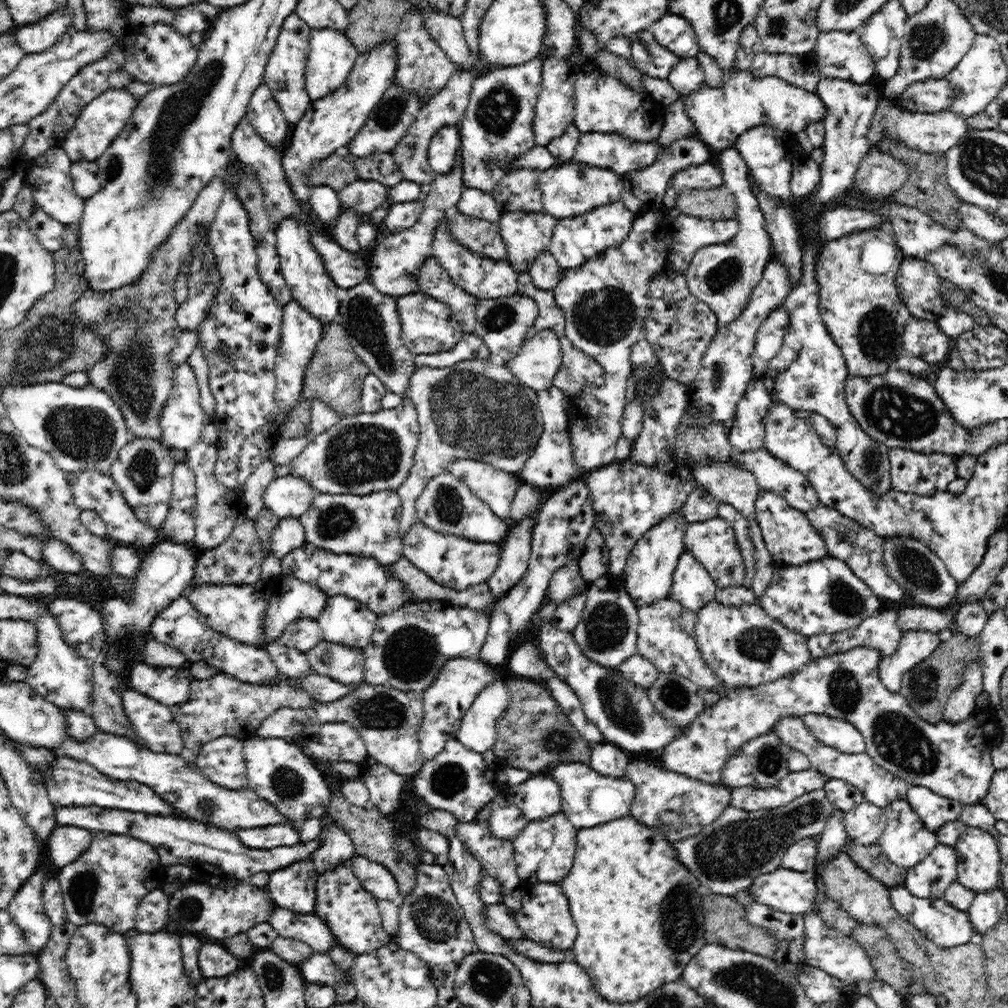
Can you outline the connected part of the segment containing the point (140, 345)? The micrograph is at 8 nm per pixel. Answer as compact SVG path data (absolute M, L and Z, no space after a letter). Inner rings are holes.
M220 175L214 176L200 190L194 204L168 234L168 240L152 254L148 268L134 284L96 292L85 282L80 298L73 304L79 323L87 330L95 330L108 348L108 354L86 371L90 385L106 392L119 406L124 423L128 424L128 431L132 431L135 438L153 438L166 448L170 446L162 439L161 410L173 390L175 368L169 362L169 356L183 331L175 319L179 303L171 283L179 273L179 266L190 262L192 246L196 246L204 232L209 230L225 190L225 182Z

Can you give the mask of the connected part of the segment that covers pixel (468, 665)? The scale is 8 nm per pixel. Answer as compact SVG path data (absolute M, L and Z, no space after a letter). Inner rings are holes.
M452 658L443 663L436 680L423 692L424 716L418 730L419 749L424 758L431 759L446 743L456 738L461 720L474 699L486 686L502 680L503 670L484 665L478 658Z

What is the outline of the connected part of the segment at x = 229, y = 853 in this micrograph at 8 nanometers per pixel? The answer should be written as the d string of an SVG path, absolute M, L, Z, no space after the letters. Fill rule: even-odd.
M58 806L54 808L55 820L62 826L77 826L92 832L104 832L116 835L128 835L148 843L154 847L160 863L164 868L172 865L194 865L196 862L208 863L224 871L226 875L238 879L238 881L248 882L249 879L260 872L272 873L274 870L284 870L286 866L292 866L292 862L311 858L312 853L320 848L322 841L316 838L314 841L304 845L301 842L295 846L280 846L270 850L256 850L247 848L237 838L237 836L228 830L220 829L214 825L205 825L191 821L190 819L180 818L178 816L168 816L165 814L146 814L141 812L132 812L131 810L109 809L100 806Z

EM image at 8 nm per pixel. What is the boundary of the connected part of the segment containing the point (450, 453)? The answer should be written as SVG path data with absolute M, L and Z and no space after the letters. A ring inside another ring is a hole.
M464 360L454 366L445 368L418 368L409 381L408 398L414 403L420 434L418 446L414 453L412 468L405 482L397 489L398 497L402 499L402 510L399 520L398 533L400 538L416 524L416 502L422 495L428 480L448 472L448 467L455 460L469 458L486 462L504 472L517 475L524 466L527 458L537 449L538 441L544 434L544 421L540 415L538 392L522 385L505 365L498 366L490 360Z

